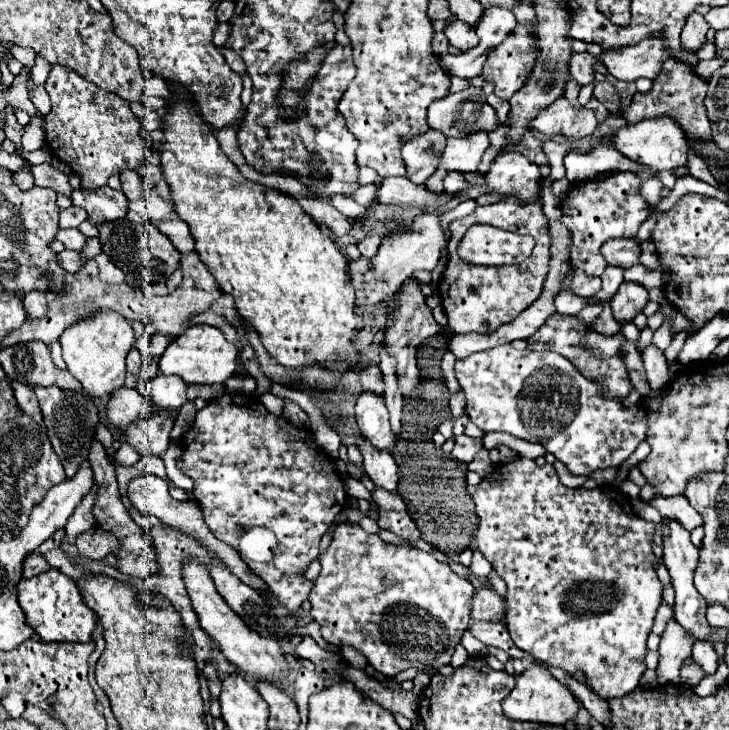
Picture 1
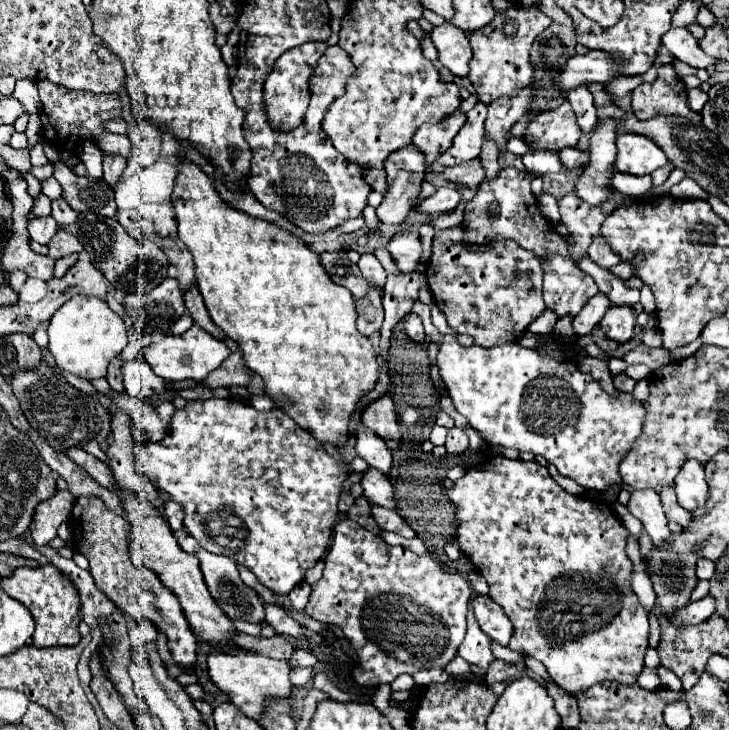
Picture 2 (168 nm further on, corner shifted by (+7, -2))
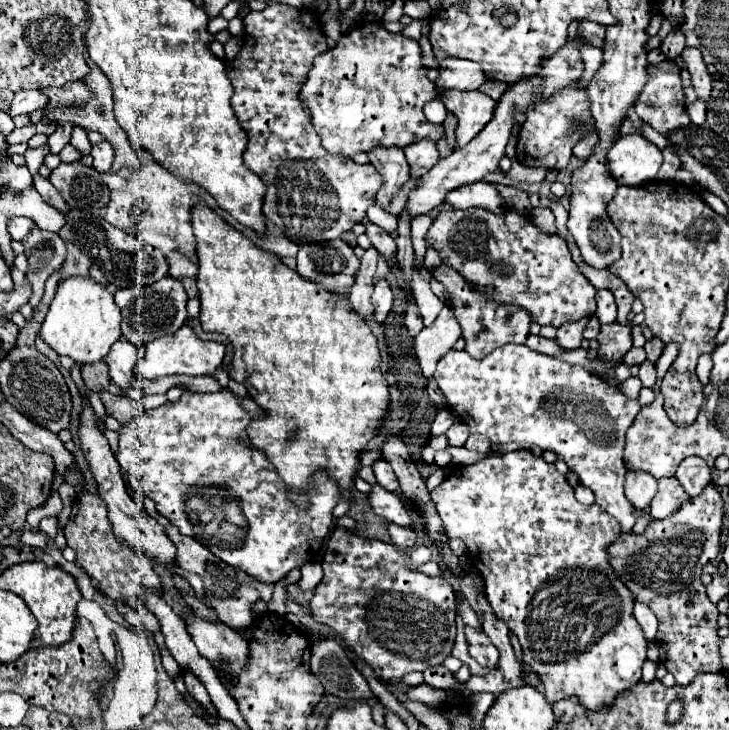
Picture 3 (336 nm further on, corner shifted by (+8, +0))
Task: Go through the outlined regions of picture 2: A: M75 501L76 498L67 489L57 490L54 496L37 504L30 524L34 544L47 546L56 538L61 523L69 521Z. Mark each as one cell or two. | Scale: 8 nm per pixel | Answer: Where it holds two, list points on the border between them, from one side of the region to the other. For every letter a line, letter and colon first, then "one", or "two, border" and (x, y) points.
A: one

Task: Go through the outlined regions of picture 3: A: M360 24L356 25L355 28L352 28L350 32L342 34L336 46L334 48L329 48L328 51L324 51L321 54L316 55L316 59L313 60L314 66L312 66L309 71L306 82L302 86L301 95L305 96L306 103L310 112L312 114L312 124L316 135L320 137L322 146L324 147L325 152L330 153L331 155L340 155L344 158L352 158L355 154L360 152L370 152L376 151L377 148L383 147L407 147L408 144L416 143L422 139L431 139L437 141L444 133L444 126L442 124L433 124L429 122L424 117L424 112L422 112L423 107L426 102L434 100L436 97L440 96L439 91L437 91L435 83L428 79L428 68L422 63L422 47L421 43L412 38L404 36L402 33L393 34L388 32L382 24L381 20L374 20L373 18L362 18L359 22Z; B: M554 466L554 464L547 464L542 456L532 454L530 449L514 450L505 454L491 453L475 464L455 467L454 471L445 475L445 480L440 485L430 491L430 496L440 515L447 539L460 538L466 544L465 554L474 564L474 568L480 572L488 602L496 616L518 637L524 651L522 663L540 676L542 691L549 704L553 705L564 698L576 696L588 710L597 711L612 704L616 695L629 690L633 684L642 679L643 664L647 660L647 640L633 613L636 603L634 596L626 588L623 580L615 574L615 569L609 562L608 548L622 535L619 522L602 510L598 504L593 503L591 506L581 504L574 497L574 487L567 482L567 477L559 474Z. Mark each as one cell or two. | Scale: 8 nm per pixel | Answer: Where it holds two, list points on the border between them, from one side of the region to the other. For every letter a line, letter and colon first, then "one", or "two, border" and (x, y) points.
A: one
B: one

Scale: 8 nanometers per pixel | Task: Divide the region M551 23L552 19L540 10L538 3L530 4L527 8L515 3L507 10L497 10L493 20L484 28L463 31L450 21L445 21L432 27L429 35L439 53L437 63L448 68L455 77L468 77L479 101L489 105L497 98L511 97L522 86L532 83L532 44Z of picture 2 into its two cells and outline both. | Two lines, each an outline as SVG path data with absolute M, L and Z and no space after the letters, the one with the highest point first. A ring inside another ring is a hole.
M515 3L507 10L497 10L493 20L484 28L465 31L472 50L468 80L476 89L480 102L489 105L497 98L511 97L522 86L532 83L532 44L551 23L552 19L540 10L538 3L527 8Z
M445 21L432 27L429 35L439 53L437 63L448 68L455 77L468 77L472 50L465 31L450 24L450 21Z

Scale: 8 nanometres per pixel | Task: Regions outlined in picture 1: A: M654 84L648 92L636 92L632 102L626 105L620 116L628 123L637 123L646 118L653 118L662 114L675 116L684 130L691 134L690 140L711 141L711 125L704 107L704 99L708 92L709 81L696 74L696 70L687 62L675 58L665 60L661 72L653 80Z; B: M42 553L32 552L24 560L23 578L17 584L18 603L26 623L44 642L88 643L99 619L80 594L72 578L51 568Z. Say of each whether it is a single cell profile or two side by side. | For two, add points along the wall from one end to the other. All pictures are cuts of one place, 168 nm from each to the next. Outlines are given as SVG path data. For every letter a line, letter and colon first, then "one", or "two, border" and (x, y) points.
A: one
B: two, border (51, 568), (32, 577), (23, 578)

